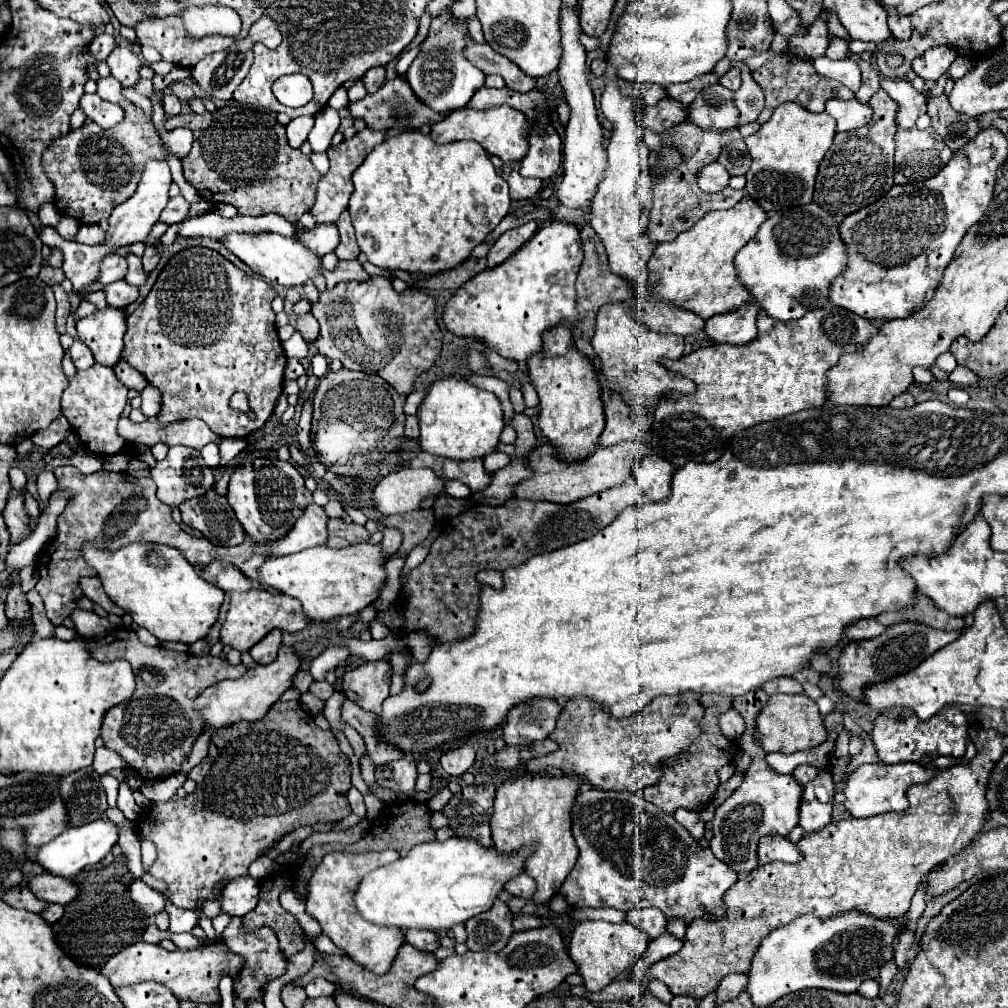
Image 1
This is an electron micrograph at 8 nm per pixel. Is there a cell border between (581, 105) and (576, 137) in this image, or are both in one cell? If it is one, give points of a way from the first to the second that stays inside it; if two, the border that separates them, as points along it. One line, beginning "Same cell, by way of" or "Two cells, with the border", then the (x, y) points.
Same cell, by way of (576, 121)

